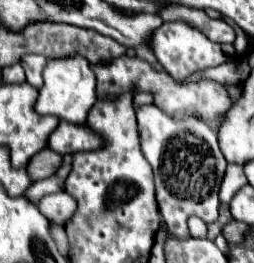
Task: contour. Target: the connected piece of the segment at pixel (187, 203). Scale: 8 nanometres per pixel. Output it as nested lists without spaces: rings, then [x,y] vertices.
[[[154,105],[140,107],[136,117],[142,155],[154,169],[156,197],[164,223],[176,239],[190,239],[190,217],[196,215],[204,223],[214,223],[218,219],[218,191],[226,173],[226,159],[218,149],[216,133],[196,117],[176,121]]]

